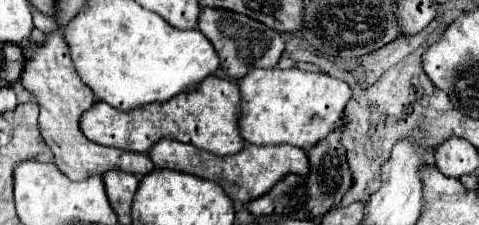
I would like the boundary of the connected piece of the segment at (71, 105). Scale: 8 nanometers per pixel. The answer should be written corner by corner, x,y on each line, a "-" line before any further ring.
50,33
46,43
32,55
32,59
26,61
26,67
22,73
22,85
28,91
32,91
32,95
36,95
38,105
40,105
38,123
42,129
42,137
54,153
54,163
70,179
82,181
82,179
92,177
92,175
104,175
106,171
112,171
112,169
120,169
120,171
132,173
138,179
142,179
144,175
148,175
156,169
156,165
152,163
152,159
148,155
90,143
82,135
80,117
98,99
92,93
92,89
86,87
82,83
82,79
78,77
74,63
72,63
72,57
68,53
68,45
62,39
62,33

